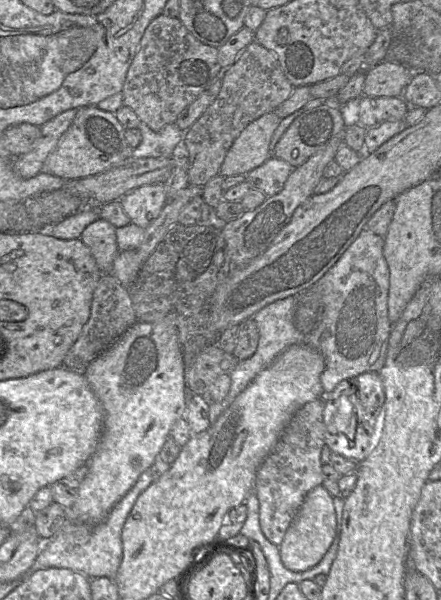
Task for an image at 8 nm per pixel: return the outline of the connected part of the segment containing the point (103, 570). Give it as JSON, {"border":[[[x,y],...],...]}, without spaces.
{"border":[[[150,468],[146,471],[144,471],[138,478],[138,480],[136,481],[135,485],[125,494],[125,496],[112,508],[112,510],[110,511],[109,515],[107,516],[107,518],[101,522],[100,524],[96,525],[96,526],[88,526],[88,525],[84,525],[82,523],[76,523],[76,522],[72,522],[72,521],[69,521],[69,510],[68,510],[68,521],[67,523],[51,538],[49,539],[47,542],[45,542],[39,553],[38,553],[38,556],[36,558],[36,560],[34,561],[32,567],[30,568],[30,571],[27,573],[30,574],[32,572],[35,572],[35,571],[38,571],[38,570],[41,570],[41,569],[45,569],[45,568],[67,568],[67,569],[70,569],[70,570],[73,570],[75,572],[79,572],[83,575],[85,575],[87,578],[89,579],[95,579],[95,578],[99,578],[99,577],[108,577],[108,578],[111,578],[114,580],[116,574],[117,574],[117,571],[119,569],[119,566],[121,564],[121,561],[122,561],[122,557],[123,557],[123,546],[122,546],[122,529],[123,529],[123,526],[135,504],[135,502],[137,501],[138,497],[141,495],[141,493],[143,493],[149,486],[150,484],[153,482],[152,480],[152,475],[151,475],[151,472],[150,472]]]}

